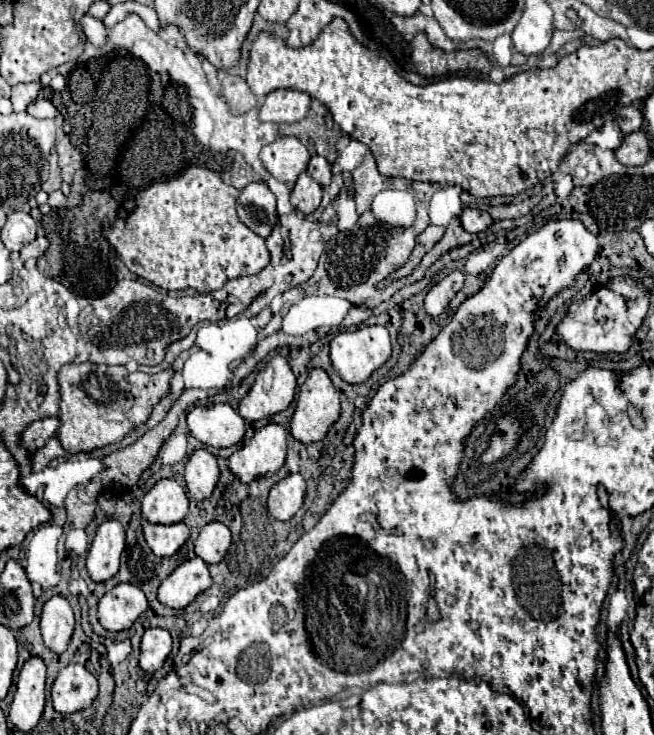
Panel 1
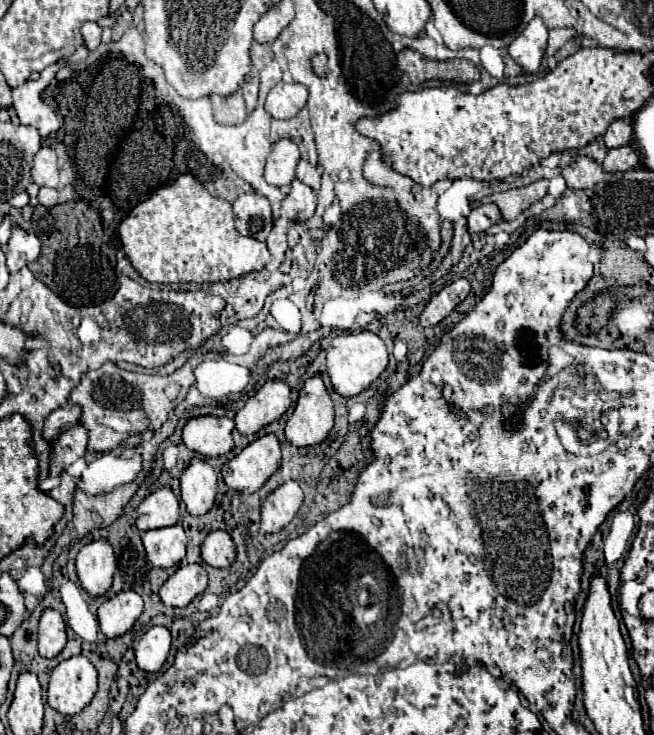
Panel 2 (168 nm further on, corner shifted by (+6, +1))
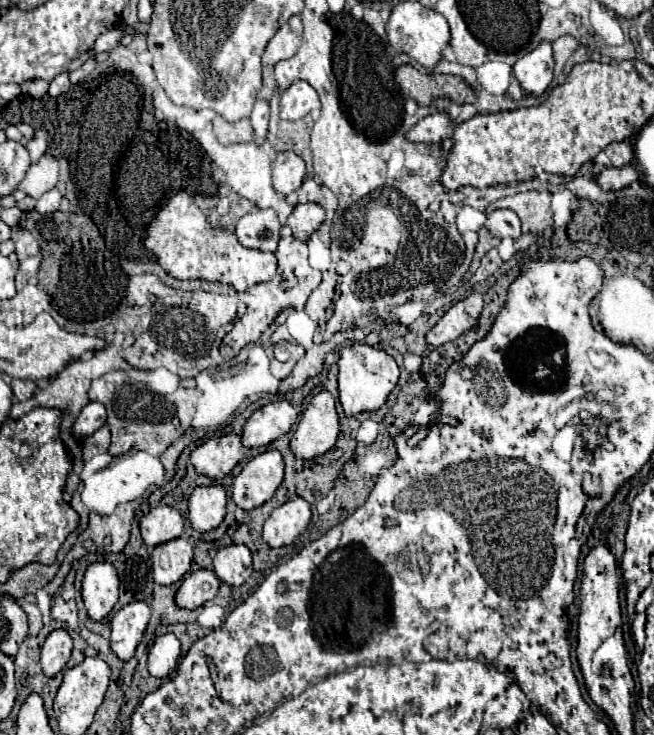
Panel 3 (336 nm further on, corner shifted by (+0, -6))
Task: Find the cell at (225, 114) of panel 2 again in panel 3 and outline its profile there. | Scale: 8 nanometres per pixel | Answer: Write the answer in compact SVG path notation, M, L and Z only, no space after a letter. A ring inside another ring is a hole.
M216 115L214 121L212 121L212 125L214 125L214 133L216 133L216 137L218 137L218 141L222 145L250 143L254 139L254 129L252 129L252 125L250 125L248 119L236 121L236 123L228 123L220 115Z

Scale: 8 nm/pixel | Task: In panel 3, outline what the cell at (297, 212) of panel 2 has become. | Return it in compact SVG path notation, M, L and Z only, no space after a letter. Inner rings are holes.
M304 203L296 205L292 215L288 217L288 227L292 229L294 237L306 241L324 221L324 209L318 203Z

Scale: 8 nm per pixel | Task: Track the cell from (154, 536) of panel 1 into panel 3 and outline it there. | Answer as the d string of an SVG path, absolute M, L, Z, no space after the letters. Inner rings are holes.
M184 537L172 539L152 549L152 573L158 585L174 585L190 571L192 543Z

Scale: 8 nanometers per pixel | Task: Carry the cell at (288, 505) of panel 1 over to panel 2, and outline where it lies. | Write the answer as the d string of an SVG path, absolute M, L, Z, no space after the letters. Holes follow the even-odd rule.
M288 480L276 490L272 490L264 504L262 504L262 520L260 528L264 532L278 532L282 530L298 512L302 506L302 488L298 482Z

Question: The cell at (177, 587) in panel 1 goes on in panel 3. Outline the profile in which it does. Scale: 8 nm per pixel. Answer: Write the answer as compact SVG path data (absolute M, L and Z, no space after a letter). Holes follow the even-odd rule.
M200 569L196 573L190 573L182 581L182 585L176 593L176 603L184 609L202 607L206 601L216 597L218 587L220 587L220 579L216 577L216 573Z

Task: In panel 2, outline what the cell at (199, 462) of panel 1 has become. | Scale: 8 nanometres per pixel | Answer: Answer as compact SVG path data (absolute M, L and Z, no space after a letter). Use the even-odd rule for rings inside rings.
M192 458L180 478L182 500L190 514L206 514L216 496L216 470L202 458Z

